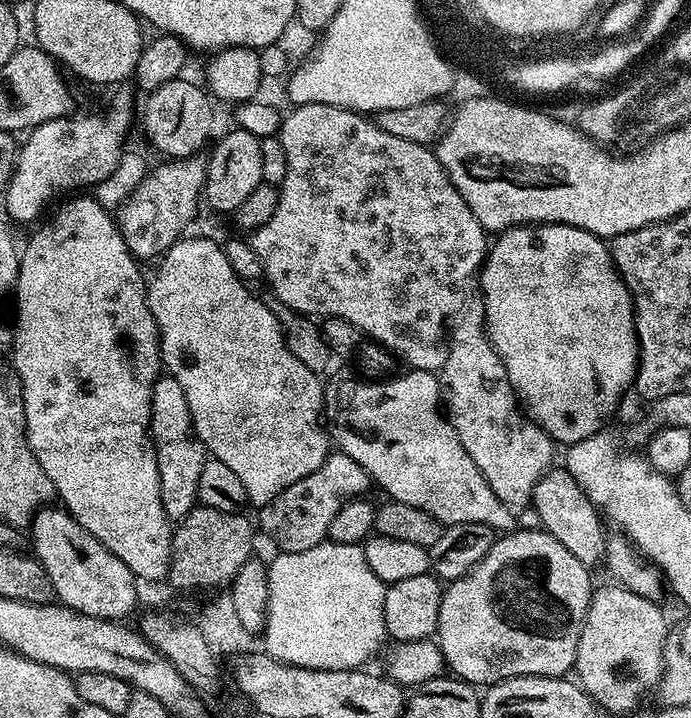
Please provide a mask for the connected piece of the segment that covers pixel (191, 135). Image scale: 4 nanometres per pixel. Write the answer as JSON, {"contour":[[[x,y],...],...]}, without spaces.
{"contour":[[[184,79],[171,80],[166,82],[166,86],[147,93],[145,100],[148,101],[144,104],[144,132],[148,135],[149,142],[161,152],[161,157],[174,160],[185,160],[187,156],[203,153],[213,139],[213,101],[201,85],[200,89],[198,85]]]}

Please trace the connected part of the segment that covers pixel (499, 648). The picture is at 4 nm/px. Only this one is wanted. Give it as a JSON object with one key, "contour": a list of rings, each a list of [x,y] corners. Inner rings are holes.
{"contour":[[[514,530],[509,534],[501,535],[490,546],[486,558],[478,562],[466,575],[457,580],[451,581],[444,588],[444,597],[438,610],[438,626],[436,627],[435,641],[440,646],[440,652],[444,655],[444,663],[447,671],[453,677],[466,681],[473,686],[491,686],[519,676],[559,676],[567,677],[575,669],[576,655],[578,654],[578,638],[582,638],[582,622],[586,622],[586,610],[592,601],[594,583],[588,577],[589,565],[578,562],[558,538],[554,538],[550,533],[543,530]]]}

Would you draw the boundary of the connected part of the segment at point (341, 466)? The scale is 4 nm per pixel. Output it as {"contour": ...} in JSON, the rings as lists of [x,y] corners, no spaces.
{"contour":[[[339,450],[333,451],[324,459],[322,466],[314,470],[314,474],[308,474],[306,478],[294,482],[294,486],[286,486],[286,490],[282,490],[278,498],[274,498],[266,507],[259,509],[259,531],[261,528],[277,544],[280,552],[310,550],[314,546],[325,543],[330,522],[334,522],[334,514],[338,514],[348,501],[363,497],[367,493],[364,492],[367,488],[370,488],[370,481],[362,470],[362,466],[358,466],[358,462],[354,462],[354,458],[350,458],[346,453]]]}

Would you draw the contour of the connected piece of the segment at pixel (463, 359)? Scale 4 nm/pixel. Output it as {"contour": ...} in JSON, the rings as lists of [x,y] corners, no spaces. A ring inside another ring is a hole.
{"contour":[[[473,299],[464,304],[462,310],[455,312],[450,321],[446,343],[448,357],[442,369],[442,400],[446,405],[448,421],[454,426],[462,446],[466,446],[466,454],[474,458],[474,466],[482,470],[482,478],[486,478],[490,490],[494,490],[502,503],[519,510],[531,501],[534,486],[538,486],[540,479],[553,467],[552,455],[558,451],[557,445],[522,411],[516,392],[510,386],[506,366],[488,337],[483,299]]]}

